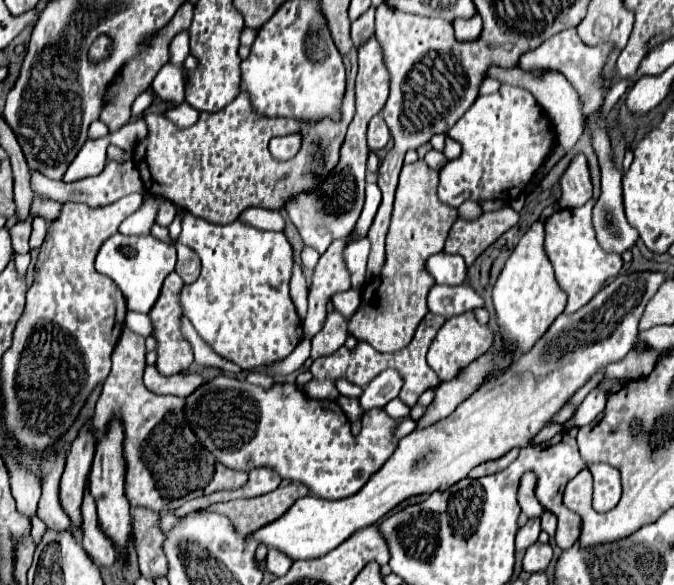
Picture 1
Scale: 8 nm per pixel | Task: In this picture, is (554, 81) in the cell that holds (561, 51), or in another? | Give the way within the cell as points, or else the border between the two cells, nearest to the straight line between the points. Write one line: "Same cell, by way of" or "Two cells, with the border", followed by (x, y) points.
Two cells, with the border (518, 66), (527, 71), (557, 70), (562, 72), (580, 93), (585, 123)

